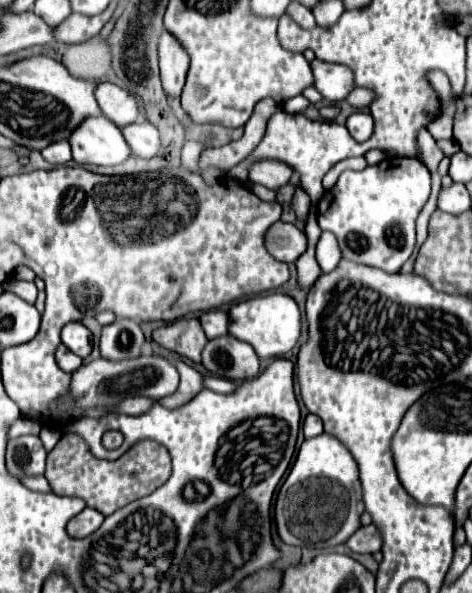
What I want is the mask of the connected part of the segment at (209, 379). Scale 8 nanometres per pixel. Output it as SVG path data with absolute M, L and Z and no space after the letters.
M205 376L205 388L213 390L213 392L223 392L223 394L233 394L239 384L225 380L225 378L215 378L215 376Z

